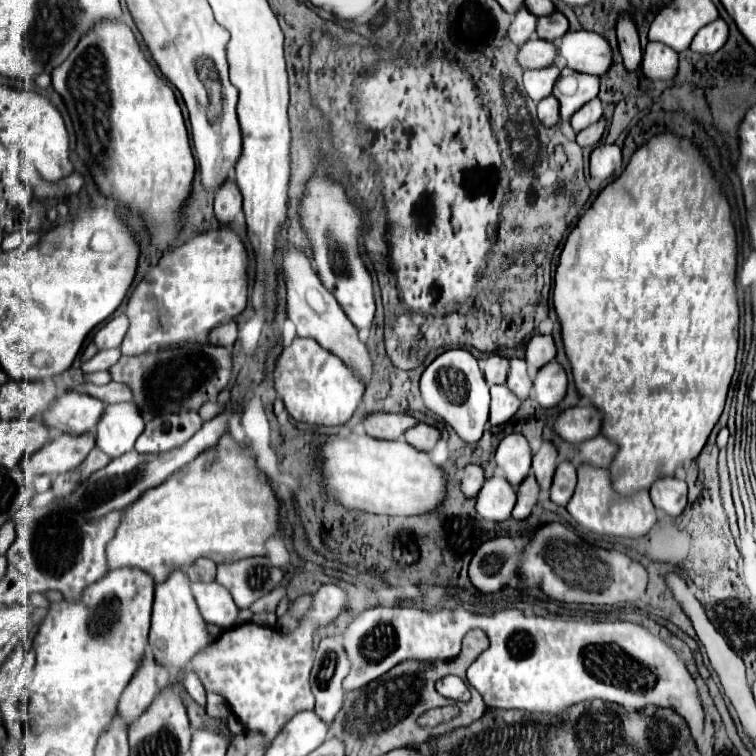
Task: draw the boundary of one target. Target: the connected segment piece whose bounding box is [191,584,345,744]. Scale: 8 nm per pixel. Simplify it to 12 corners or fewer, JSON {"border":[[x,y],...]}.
{"border":[[327,584],[291,634],[253,622],[195,660],[245,730],[271,744],[313,710],[313,632],[345,606]]}

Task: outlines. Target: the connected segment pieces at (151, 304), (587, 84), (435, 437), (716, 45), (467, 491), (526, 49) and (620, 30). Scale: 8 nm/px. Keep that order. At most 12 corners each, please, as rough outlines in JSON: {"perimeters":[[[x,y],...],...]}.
{"perimeters":[[[229,226],[163,254],[127,302],[125,356],[187,342],[247,306]],[[563,68],[553,88],[569,120],[599,94],[599,76]],[[419,422],[403,438],[429,452],[441,440],[435,426]],[[717,18],[695,34],[691,50],[713,54],[727,42],[725,20]],[[477,464],[465,466],[461,490],[465,496],[477,496],[485,472]],[[533,38],[519,48],[523,68],[555,62],[555,44]],[[619,16],[617,42],[627,70],[641,64],[641,46],[631,16]]]}

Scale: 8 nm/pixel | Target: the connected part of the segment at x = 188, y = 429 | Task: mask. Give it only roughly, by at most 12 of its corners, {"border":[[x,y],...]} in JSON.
{"border":[[197,412],[157,416],[137,438],[139,454],[183,446],[201,426]]}

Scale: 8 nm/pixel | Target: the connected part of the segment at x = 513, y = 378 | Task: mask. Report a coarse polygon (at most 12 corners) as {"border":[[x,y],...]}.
{"border":[[511,360],[507,386],[521,400],[529,398],[533,382],[525,360]]}

